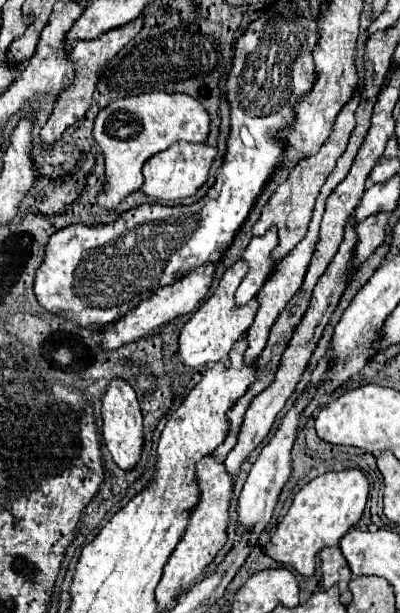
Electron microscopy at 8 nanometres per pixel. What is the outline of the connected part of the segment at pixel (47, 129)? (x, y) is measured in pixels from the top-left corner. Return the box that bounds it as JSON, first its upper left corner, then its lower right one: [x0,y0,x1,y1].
[40,17,144,147]

